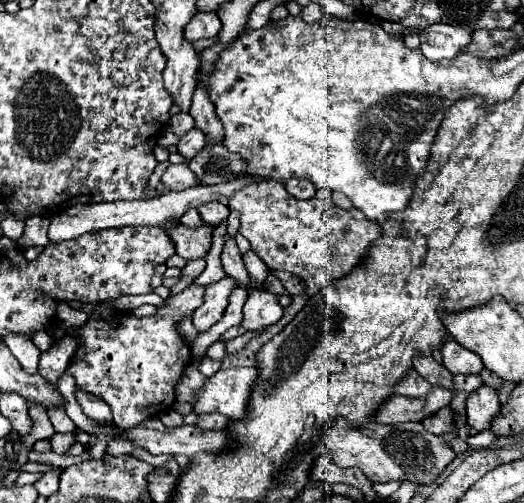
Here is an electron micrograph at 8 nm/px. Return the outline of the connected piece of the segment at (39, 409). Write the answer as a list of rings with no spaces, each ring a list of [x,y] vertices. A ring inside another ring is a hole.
[[[31,406],[31,408],[29,408],[29,416],[31,416],[31,420],[33,420],[33,428],[31,428],[31,432],[29,432],[27,436],[21,436],[23,452],[19,452],[18,454],[18,466],[22,466],[28,462],[28,452],[33,448],[33,444],[35,444],[37,440],[51,438],[51,436],[55,434],[53,424],[51,424],[51,420],[49,420],[49,416],[47,416],[47,412],[45,412],[43,406]]]

